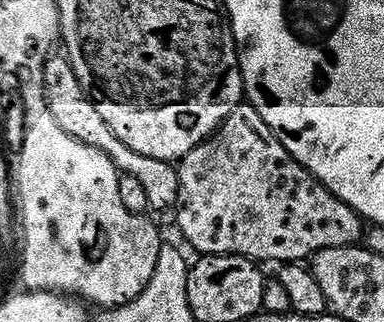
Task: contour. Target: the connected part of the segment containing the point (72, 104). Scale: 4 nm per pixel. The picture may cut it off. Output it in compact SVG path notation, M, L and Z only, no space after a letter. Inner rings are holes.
M50 56L45 63L45 98L49 104L51 115L55 115L59 127L63 127L63 131L67 131L67 135L71 135L88 145L94 145L96 149L103 150L122 174L139 178L145 184L150 206L156 207L158 205L161 209L172 210L178 202L178 170L172 164L156 161L131 151L131 147L127 147L127 143L123 143L119 139L119 135L115 135L115 131L111 131L111 127L107 127L103 115L99 115L99 111L89 97L87 90L79 83L73 70L73 64L64 56L57 56Z

